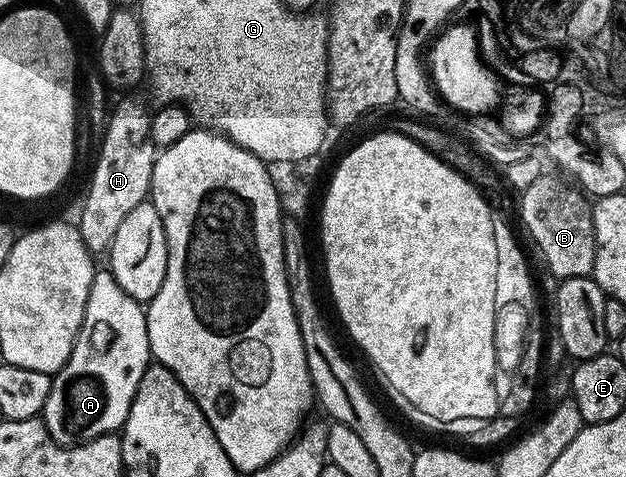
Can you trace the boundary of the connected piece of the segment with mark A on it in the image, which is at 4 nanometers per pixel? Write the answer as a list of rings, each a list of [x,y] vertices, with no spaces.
[[[108,268],[96,270],[91,279],[91,291],[87,291],[87,307],[83,311],[83,323],[79,335],[71,347],[67,363],[58,373],[52,374],[51,391],[47,391],[47,403],[43,410],[43,420],[51,439],[66,447],[82,445],[96,437],[117,433],[124,425],[145,368],[151,363],[149,340],[147,339],[146,306],[131,299]]]

